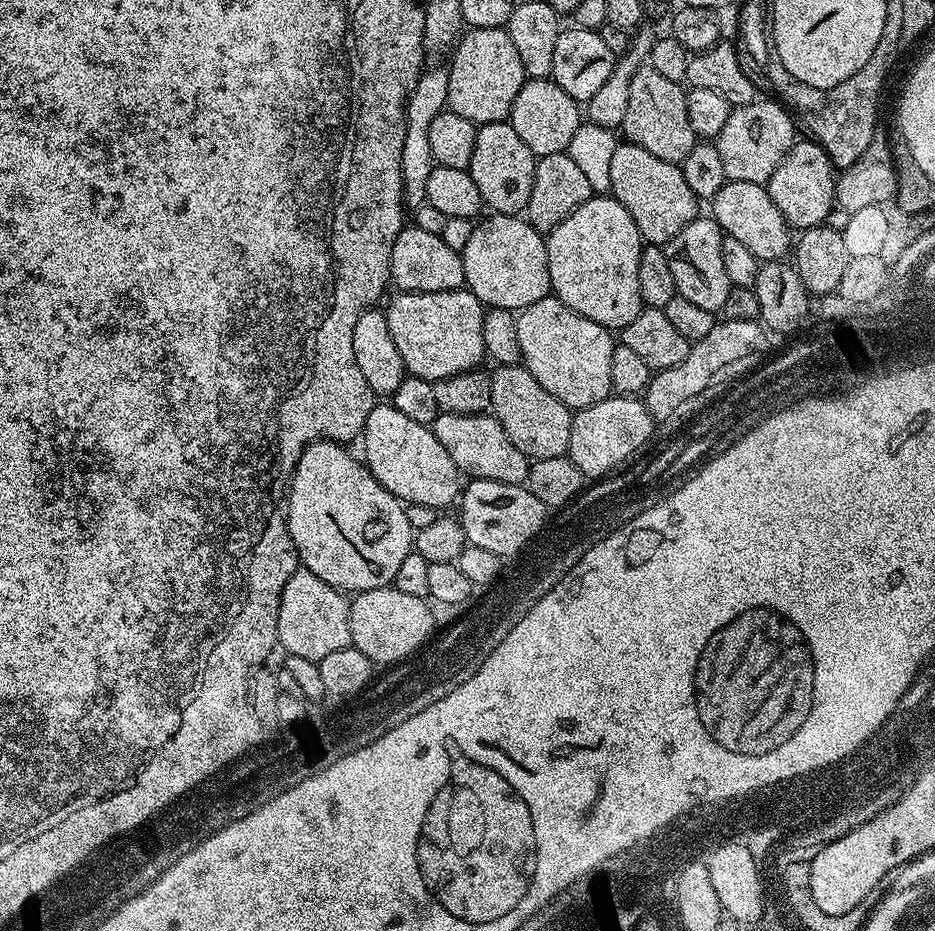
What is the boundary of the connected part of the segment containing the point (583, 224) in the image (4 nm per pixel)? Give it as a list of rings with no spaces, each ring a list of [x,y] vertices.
[[[596,194],[574,214],[570,214],[554,231],[547,233],[548,265],[550,266],[550,282],[556,299],[561,300],[570,310],[582,314],[582,318],[590,318],[590,322],[598,322],[598,326],[609,330],[619,330],[630,326],[634,318],[638,318],[642,307],[640,287],[638,286],[638,262],[642,241],[638,226],[634,226],[634,218],[630,218],[630,210],[622,206],[611,194]]]

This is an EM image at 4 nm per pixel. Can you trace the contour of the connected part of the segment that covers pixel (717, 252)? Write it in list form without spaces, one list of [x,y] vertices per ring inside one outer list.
[[[700,214],[694,222],[690,222],[690,226],[686,226],[686,230],[681,230],[671,242],[663,245],[677,296],[714,313],[723,310],[732,289],[730,278],[726,278],[726,262],[722,262],[722,242],[725,238],[724,231],[711,215]]]

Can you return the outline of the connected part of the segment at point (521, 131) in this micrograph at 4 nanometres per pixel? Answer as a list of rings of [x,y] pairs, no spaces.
[[[550,78],[546,80],[525,79],[522,90],[518,90],[518,98],[514,98],[514,106],[510,123],[514,134],[530,146],[533,156],[539,158],[546,154],[567,152],[570,138],[574,138],[574,130],[582,122],[581,105],[562,86],[558,86]]]

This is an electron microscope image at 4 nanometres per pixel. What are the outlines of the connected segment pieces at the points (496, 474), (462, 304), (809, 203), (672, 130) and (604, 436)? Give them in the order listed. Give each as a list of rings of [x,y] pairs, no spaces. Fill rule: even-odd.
[[[446,414],[440,416],[430,426],[432,432],[442,442],[446,454],[454,458],[454,466],[460,469],[465,477],[474,480],[493,480],[507,484],[523,485],[528,479],[529,459],[506,438],[506,430],[491,414]]]
[[[464,290],[459,294],[396,294],[386,305],[386,311],[390,334],[394,343],[398,345],[398,354],[402,354],[405,369],[411,375],[435,382],[442,378],[450,378],[459,372],[479,369],[483,365],[480,363],[485,363],[482,318],[486,308],[474,293]]]
[[[797,142],[788,151],[788,157],[774,170],[774,174],[767,182],[768,193],[784,216],[784,221],[796,230],[813,228],[825,223],[829,219],[832,208],[836,204],[836,178],[834,165],[815,142],[803,144]]]
[[[642,66],[630,78],[630,103],[626,106],[626,118],[622,125],[622,136],[627,143],[650,150],[654,158],[679,165],[690,154],[698,138],[690,130],[690,117],[686,114],[688,93],[683,83],[665,78],[651,66]]]
[[[613,394],[602,402],[594,402],[590,406],[579,409],[573,415],[572,425],[570,426],[570,446],[566,455],[569,460],[574,462],[574,466],[578,466],[578,470],[582,470],[585,478],[604,478],[615,473],[624,464],[622,463],[623,460],[628,462],[633,459],[631,456],[651,438],[652,428],[654,429],[654,421],[648,413],[648,408],[643,399]]]

